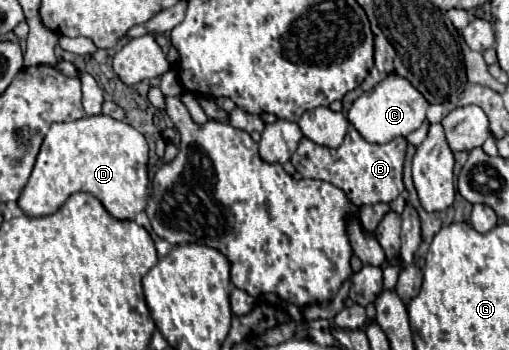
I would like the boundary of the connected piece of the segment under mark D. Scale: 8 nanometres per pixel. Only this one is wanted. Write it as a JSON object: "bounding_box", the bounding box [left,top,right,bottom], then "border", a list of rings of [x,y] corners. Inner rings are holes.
{"bounding_box":[18,114,148,220],"border":[[[98,114],[52,124],[40,146],[30,180],[18,198],[18,206],[26,216],[48,216],[54,214],[70,194],[88,192],[96,196],[116,220],[134,220],[134,216],[146,208],[148,200],[146,166],[146,138],[126,122]]]}

